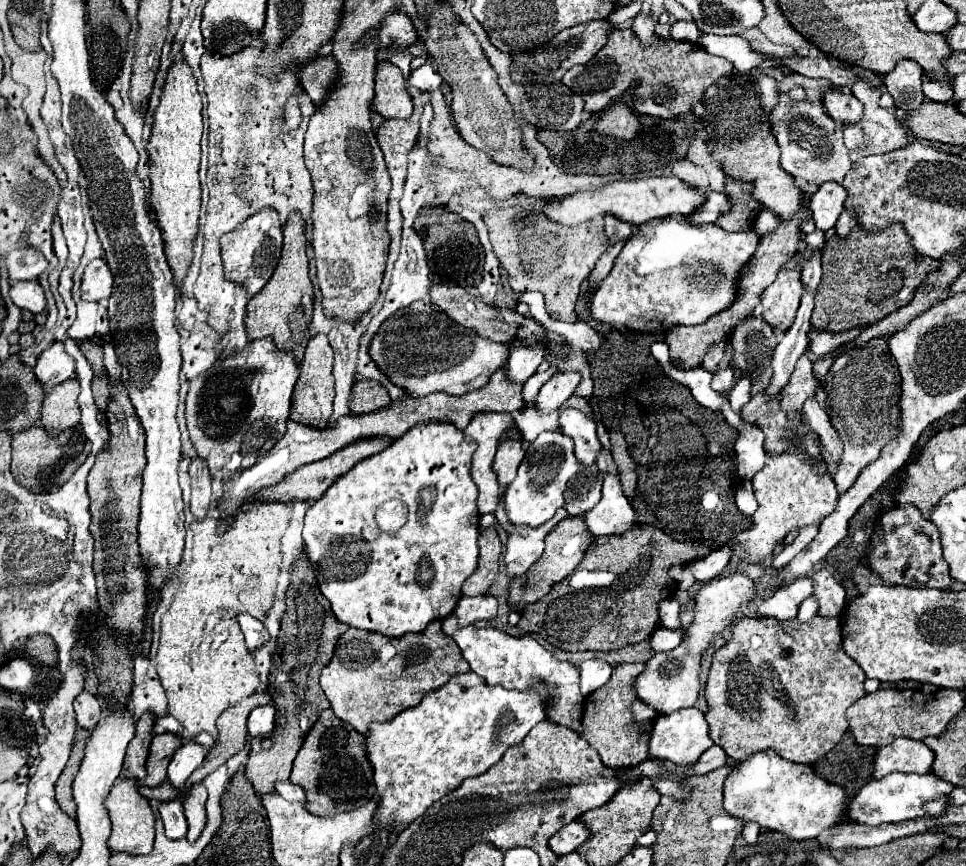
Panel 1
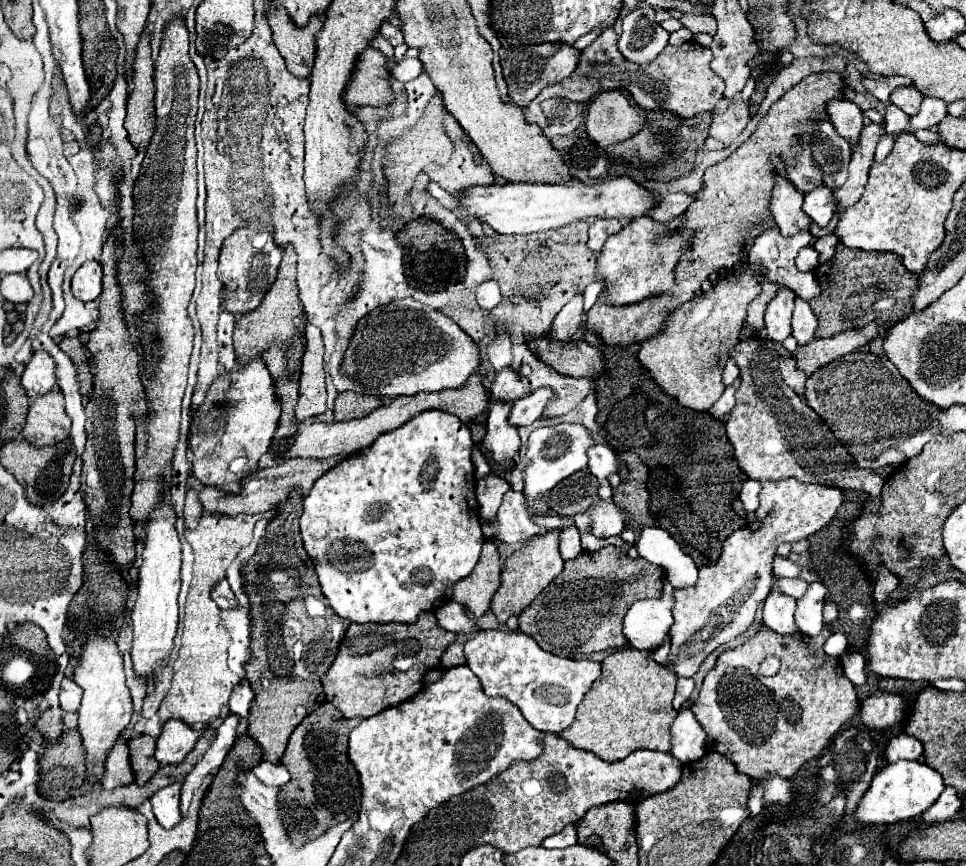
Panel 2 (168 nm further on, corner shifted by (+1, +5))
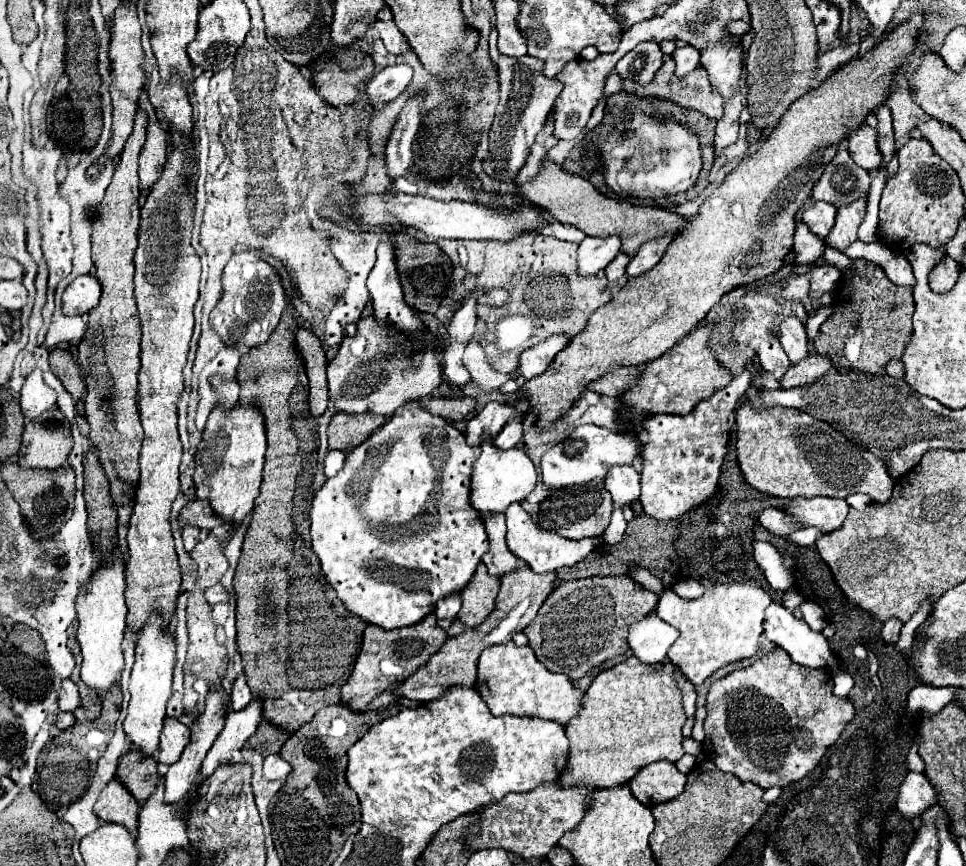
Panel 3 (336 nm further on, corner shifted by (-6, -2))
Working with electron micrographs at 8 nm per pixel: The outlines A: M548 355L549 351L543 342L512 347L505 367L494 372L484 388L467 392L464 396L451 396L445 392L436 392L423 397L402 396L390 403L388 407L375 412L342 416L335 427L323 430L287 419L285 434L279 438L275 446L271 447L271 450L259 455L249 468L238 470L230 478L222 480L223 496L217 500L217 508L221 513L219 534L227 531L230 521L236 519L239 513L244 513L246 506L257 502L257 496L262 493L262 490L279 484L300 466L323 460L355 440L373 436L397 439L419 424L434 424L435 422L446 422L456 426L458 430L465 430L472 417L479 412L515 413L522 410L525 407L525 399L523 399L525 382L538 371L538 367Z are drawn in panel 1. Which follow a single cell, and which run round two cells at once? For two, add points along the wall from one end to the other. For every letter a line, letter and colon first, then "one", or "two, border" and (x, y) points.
A: two, border (506, 366), (506, 375), (512, 381), (517, 381), (523, 385)

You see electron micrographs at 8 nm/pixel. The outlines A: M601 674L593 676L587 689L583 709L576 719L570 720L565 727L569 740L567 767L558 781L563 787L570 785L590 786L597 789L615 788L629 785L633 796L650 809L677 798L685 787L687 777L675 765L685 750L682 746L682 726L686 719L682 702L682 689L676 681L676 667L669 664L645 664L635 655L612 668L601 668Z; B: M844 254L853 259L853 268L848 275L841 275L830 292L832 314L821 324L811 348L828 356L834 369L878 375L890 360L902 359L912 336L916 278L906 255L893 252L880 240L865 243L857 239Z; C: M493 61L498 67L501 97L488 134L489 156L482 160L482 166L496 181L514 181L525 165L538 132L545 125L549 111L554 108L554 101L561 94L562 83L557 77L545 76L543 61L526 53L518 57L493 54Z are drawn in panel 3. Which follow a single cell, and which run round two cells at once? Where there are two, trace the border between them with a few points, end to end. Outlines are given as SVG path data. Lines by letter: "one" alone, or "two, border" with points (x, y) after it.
A: two, border (674, 763), (668, 760), (657, 760), (648, 763), (641, 767), (626, 783)
B: two, border (853, 259), (862, 257), (878, 265), (893, 283), (914, 286)
C: one

